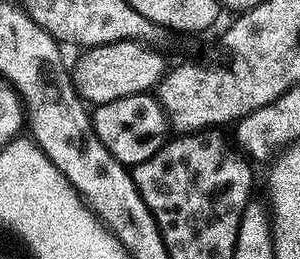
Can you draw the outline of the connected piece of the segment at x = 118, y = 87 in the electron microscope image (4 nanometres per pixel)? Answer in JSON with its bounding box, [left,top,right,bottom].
[72,40,167,106]

